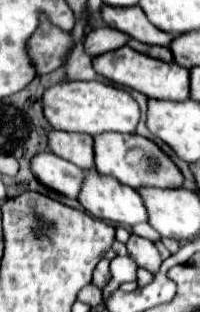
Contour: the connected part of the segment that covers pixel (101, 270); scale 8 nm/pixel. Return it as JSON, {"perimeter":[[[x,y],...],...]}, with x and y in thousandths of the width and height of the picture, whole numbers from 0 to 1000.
{"perimeter":[[[495,837],[485,856],[475,856],[475,869],[465,869],[455,913],[515,926],[535,907],[545,907],[545,837]]]}

